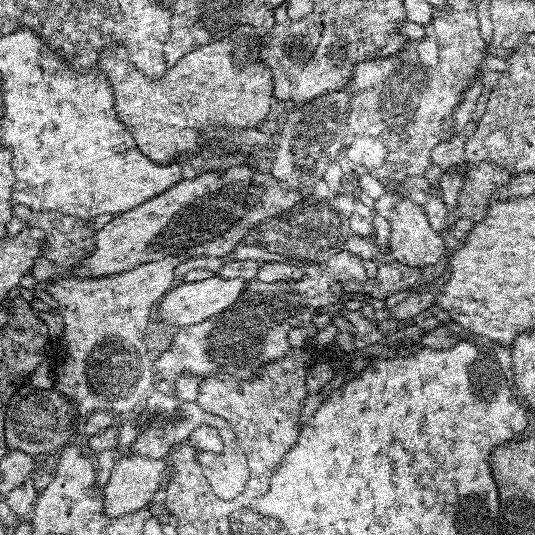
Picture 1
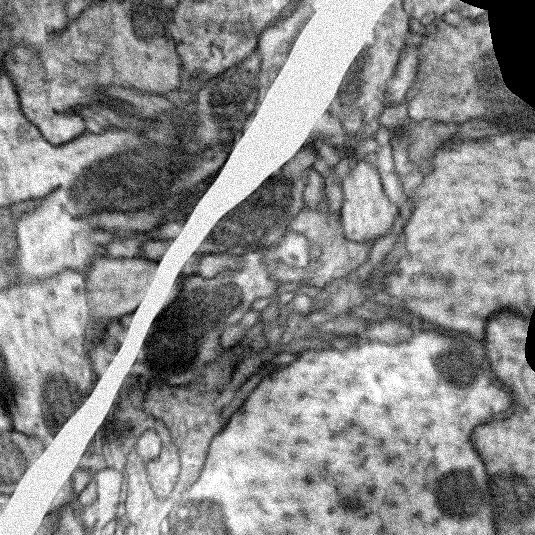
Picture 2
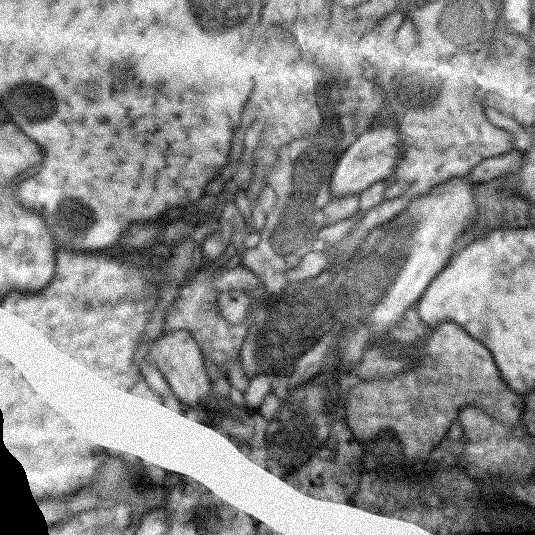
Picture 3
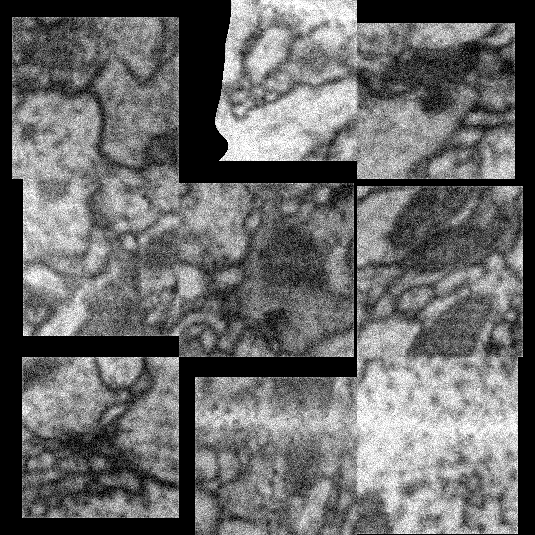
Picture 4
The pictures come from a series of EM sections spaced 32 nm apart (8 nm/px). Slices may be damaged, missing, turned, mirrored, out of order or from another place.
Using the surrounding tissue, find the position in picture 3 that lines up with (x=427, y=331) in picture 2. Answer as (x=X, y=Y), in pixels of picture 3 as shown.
(x=105, y=246)

